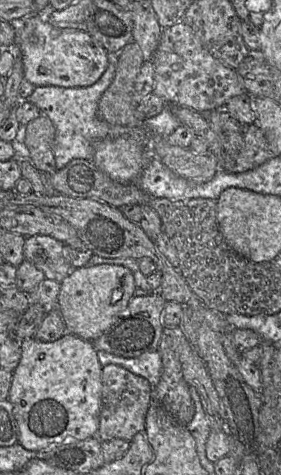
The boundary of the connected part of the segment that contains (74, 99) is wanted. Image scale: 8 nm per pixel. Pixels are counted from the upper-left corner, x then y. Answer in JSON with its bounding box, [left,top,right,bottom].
[25,52,137,170]

